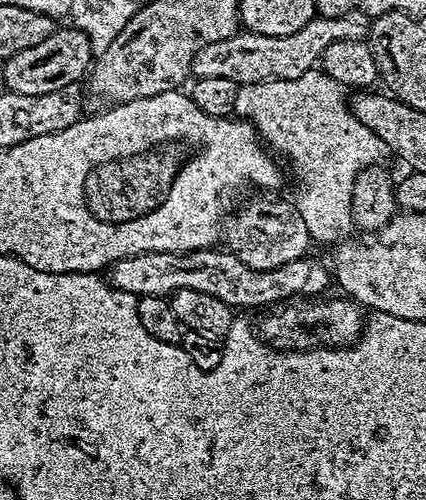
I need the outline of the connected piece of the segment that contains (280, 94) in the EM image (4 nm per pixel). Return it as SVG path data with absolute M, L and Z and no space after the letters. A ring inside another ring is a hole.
M302 78L265 80L261 84L240 85L235 94L235 113L240 119L253 125L258 137L268 147L270 144L278 157L286 156L289 159L289 164L293 167L295 188L352 188L357 173L363 167L361 148L376 145L377 136L371 130L367 130L367 126L363 126L363 122L359 122L359 118L355 118L348 107L336 108L333 104L324 104L316 96L316 86L308 84L309 82L308 79Z

